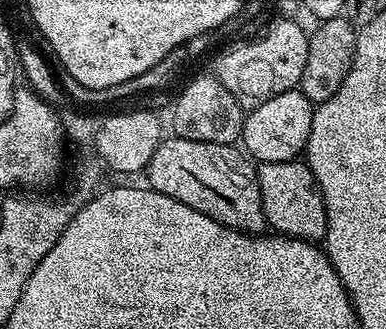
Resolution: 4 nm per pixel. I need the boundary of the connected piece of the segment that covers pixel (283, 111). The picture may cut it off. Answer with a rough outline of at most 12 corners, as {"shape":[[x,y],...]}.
{"shape":[[279,92],[244,115],[239,139],[257,164],[300,159],[314,103]]}

